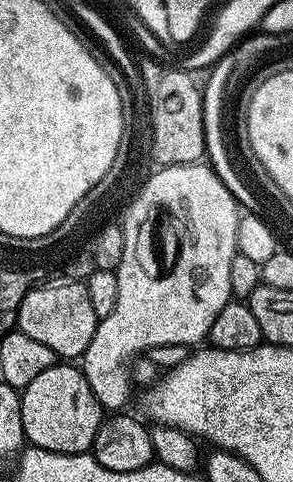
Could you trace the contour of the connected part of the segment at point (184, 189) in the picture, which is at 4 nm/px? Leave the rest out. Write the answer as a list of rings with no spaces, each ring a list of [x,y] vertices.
[[[199,161],[197,163],[185,163],[184,165],[172,165],[171,167],[159,166],[157,170],[158,172],[139,189],[138,196],[131,201],[130,208],[126,211],[126,216],[120,220],[120,226],[124,233],[124,257],[120,261],[116,272],[118,284],[120,285],[120,293],[116,293],[116,309],[112,309],[112,313],[108,313],[108,317],[98,320],[96,333],[80,360],[80,370],[85,375],[86,380],[90,382],[91,387],[94,388],[96,401],[110,413],[121,412],[125,408],[122,406],[130,399],[129,389],[122,386],[128,383],[128,368],[131,366],[132,361],[160,345],[201,344],[209,336],[212,321],[216,321],[220,309],[224,309],[224,305],[228,305],[232,301],[230,293],[232,289],[232,257],[238,254],[238,220],[240,218],[240,206],[237,200],[225,187],[224,181],[217,176],[209,162]]]

